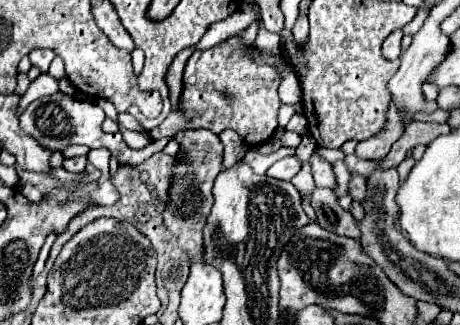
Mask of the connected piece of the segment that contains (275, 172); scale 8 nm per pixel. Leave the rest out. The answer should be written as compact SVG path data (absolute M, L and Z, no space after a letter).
M286 156L286 158L278 160L278 162L274 162L274 164L268 168L266 174L272 176L272 178L278 178L278 180L292 180L292 176L296 176L296 174L300 172L300 168L302 168L300 158L296 158L296 156Z

